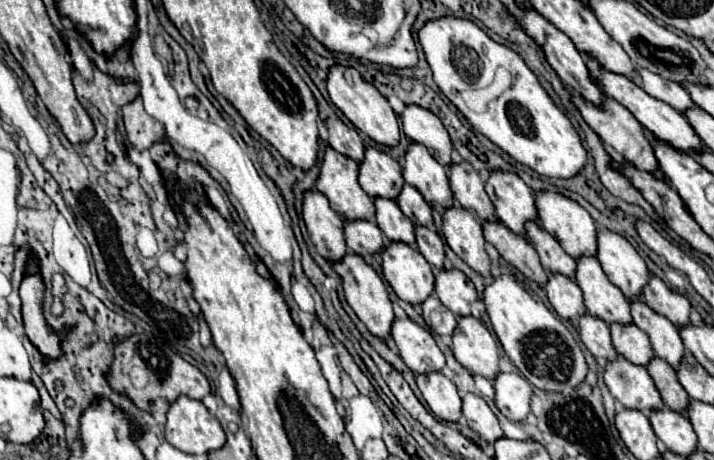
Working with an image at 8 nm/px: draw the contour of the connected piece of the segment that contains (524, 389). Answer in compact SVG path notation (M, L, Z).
M498 372L498 378L492 380L494 386L494 404L498 410L514 420L522 422L530 414L530 382L516 372Z

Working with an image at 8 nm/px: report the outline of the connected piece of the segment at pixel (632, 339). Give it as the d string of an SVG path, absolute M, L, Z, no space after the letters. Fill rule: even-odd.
M612 322L610 334L612 334L614 348L618 350L620 356L624 356L630 362L640 364L640 366L646 366L652 360L654 350L650 346L650 340L648 340L646 332L642 332L634 322L630 322L626 326L622 326L620 322Z

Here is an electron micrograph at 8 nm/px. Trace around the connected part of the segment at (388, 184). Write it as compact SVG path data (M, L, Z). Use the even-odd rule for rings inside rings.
M368 146L364 152L364 158L360 162L358 172L360 186L368 196L384 196L384 198L396 198L404 178L402 168L396 160L392 160L386 152Z

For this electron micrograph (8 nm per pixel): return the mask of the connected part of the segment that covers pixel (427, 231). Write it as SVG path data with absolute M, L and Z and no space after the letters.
M414 226L416 246L420 254L436 268L444 268L444 244L432 226Z

